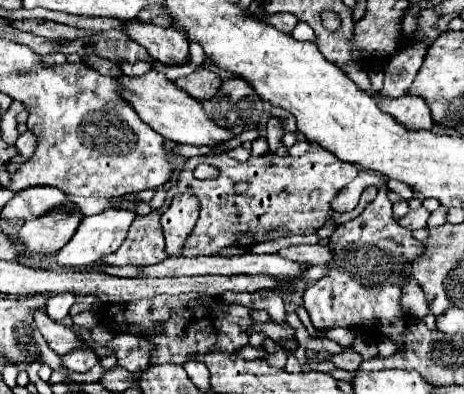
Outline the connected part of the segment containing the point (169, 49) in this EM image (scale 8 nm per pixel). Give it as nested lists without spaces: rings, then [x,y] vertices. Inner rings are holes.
[[[133,19],[125,23],[123,31],[129,39],[141,43],[141,47],[145,47],[155,61],[165,65],[181,65],[187,59],[187,37],[173,27],[159,27]]]

